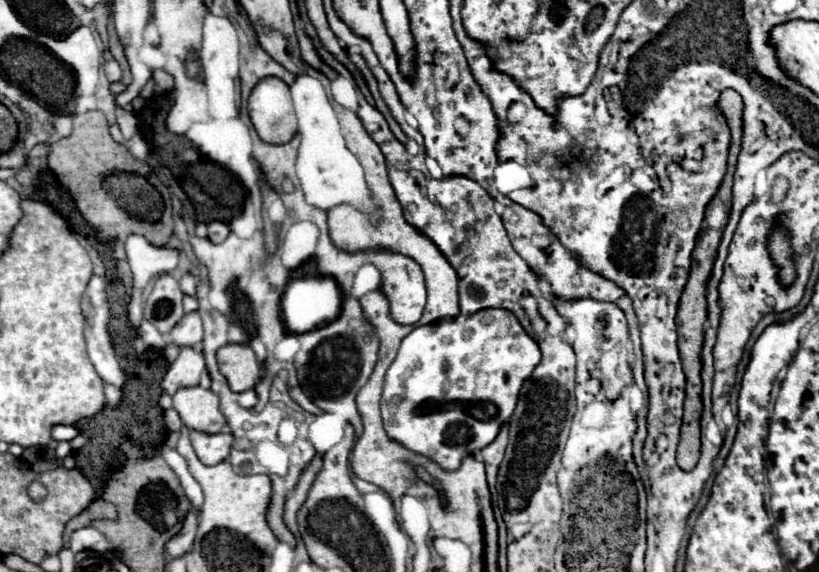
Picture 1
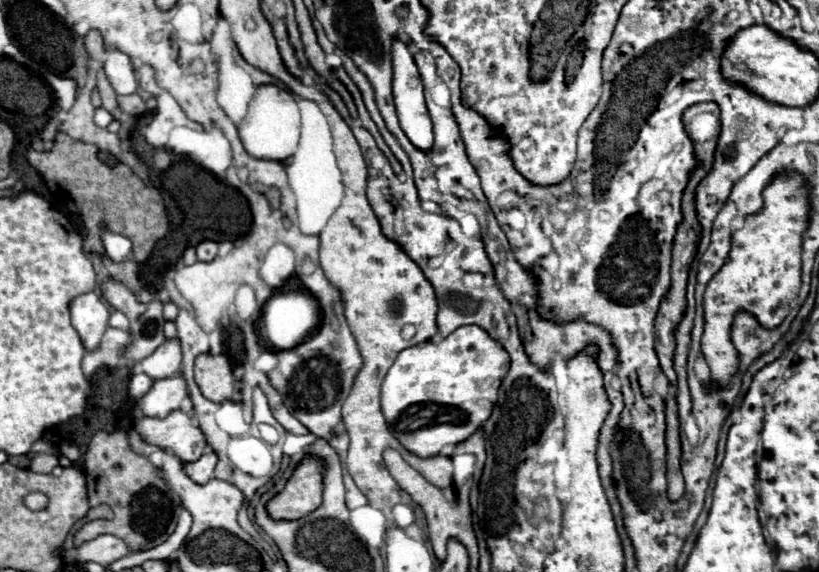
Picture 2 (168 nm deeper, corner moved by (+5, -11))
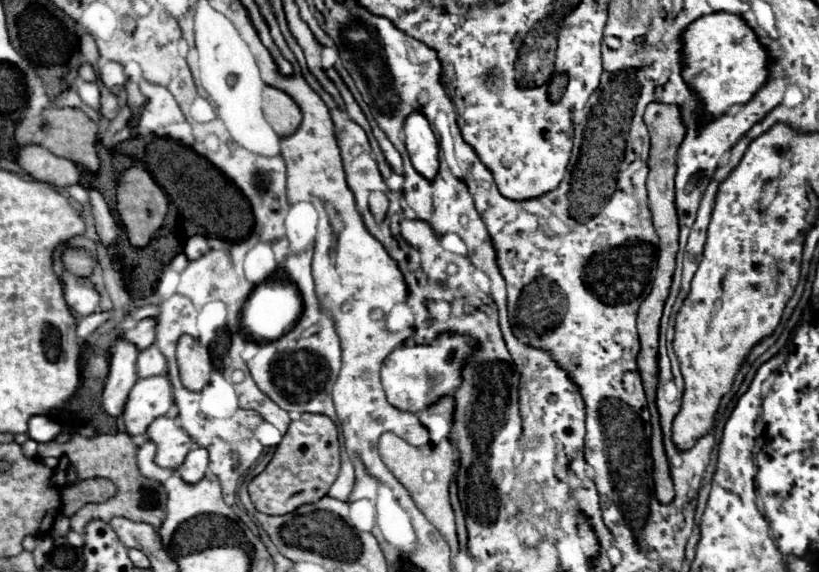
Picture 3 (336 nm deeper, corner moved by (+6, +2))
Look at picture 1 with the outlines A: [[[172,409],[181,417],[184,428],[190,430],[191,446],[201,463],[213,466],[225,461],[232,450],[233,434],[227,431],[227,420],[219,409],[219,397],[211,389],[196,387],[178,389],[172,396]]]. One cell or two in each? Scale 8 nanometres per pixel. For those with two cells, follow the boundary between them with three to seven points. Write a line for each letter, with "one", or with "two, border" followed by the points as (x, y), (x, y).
A: two, border (190, 430), (199, 430), (209, 434), (226, 431)

